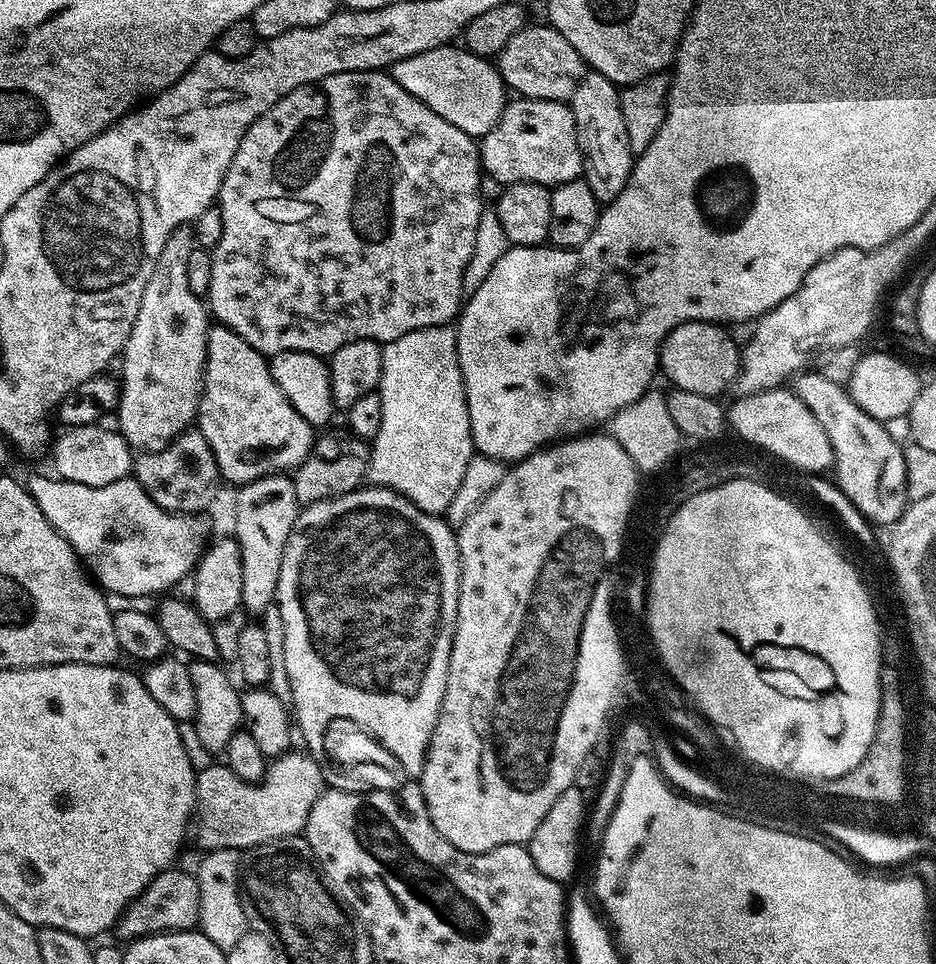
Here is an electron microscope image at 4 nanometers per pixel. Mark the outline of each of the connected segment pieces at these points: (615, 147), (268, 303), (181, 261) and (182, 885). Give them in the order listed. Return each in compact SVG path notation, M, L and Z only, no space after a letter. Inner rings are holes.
M589 71L578 82L570 107L574 114L580 153L584 156L582 179L590 186L597 202L618 198L632 173L634 153L630 150L630 137L626 135L626 122L620 105L621 89L602 74Z
M387 71L339 72L316 80L312 84L298 86L298 90L290 90L290 94L286 94L277 104L270 106L270 110L266 110L266 114L259 116L248 127L234 154L234 162L230 162L230 166L226 170L218 197L218 207L222 214L222 238L218 238L216 247L211 249L212 265L210 266L210 290L206 297L207 307L215 319L216 316L220 319L217 321L223 327L234 330L234 334L238 334L246 342L250 342L250 346L254 346L254 350L258 350L265 358L277 356L279 352L309 352L315 356L327 358L332 355L334 350L338 350L338 346L346 346L346 342L354 342L355 340L387 342L402 338L402 334L422 330L426 326L438 326L455 321L462 308L462 274L466 274L466 262L470 262L470 254L474 254L474 234L478 234L478 218L482 211L480 176L482 177L480 146L474 137L458 130L458 126L450 126L450 122L446 122L446 118L434 114L434 110L430 110L430 106L426 106L418 98L414 98L414 94L402 90L402 86L398 86L398 82L394 82L394 78Z
M181 226L170 234L166 246L162 246L162 254L158 254L158 262L154 266L154 274L150 274L150 282L146 282L142 306L138 306L138 318L134 318L130 338L124 344L124 373L118 376L118 431L126 443L140 452L156 452L175 436L189 431L200 411L210 312L205 301L192 293L190 282L186 279L186 261L189 260L193 247L194 232L191 227Z
M178 868L159 872L148 884L146 890L132 904L125 908L114 925L114 932L124 942L141 940L144 936L159 936L161 932L186 932L200 923L201 891L196 877Z

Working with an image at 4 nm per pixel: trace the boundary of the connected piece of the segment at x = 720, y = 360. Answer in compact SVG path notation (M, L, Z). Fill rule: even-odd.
M690 320L669 332L660 348L659 367L673 381L675 387L690 390L690 394L719 397L736 383L740 372L741 349L727 336L718 324L705 324L703 320Z

